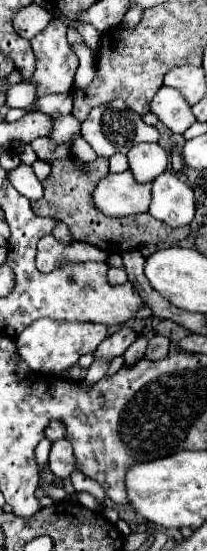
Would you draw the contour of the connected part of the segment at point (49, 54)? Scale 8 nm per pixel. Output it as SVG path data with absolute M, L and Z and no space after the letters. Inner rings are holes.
M53 20L31 40L31 46L37 58L37 68L29 82L37 86L37 96L67 92L79 66L77 54L67 42L67 26L59 20Z

